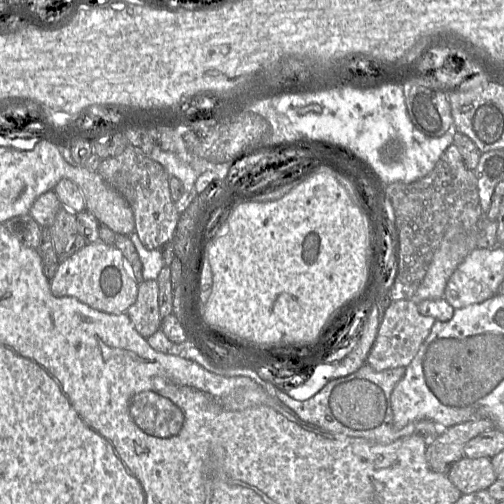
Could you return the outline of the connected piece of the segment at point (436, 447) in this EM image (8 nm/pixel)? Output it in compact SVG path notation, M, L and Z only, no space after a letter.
M474 419L447 427L437 438L428 441L426 460L429 468L447 475L452 465L465 456L466 443L480 433L494 428L491 419Z

